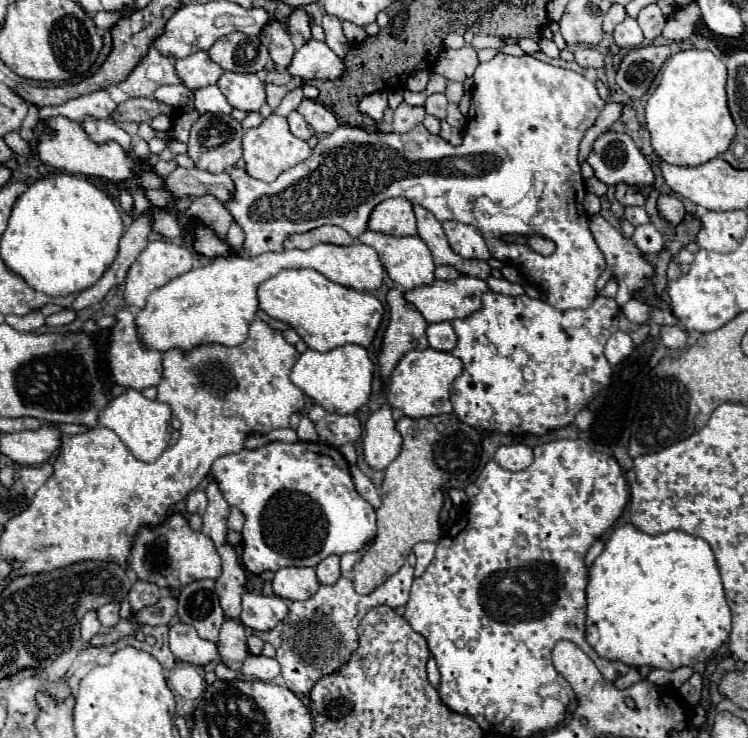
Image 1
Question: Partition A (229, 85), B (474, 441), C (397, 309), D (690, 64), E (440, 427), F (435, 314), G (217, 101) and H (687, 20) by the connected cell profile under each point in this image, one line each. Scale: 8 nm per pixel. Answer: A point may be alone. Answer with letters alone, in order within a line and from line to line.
A
B E
C
D
F
G
H

